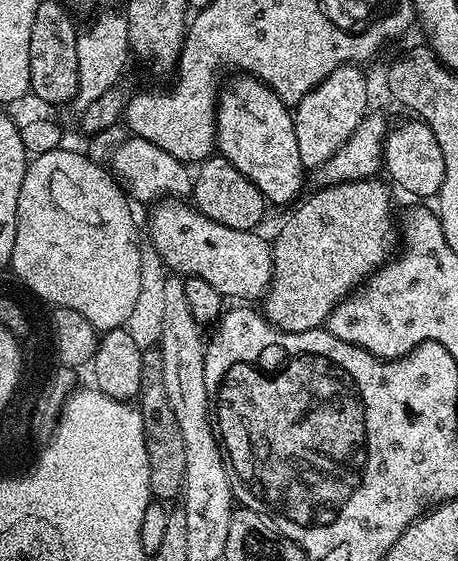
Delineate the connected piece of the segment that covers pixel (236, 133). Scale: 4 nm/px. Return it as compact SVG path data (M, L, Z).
M236 75L233 81L223 82L216 102L216 149L258 187L265 202L291 206L301 196L306 170L298 155L293 110L257 77Z

